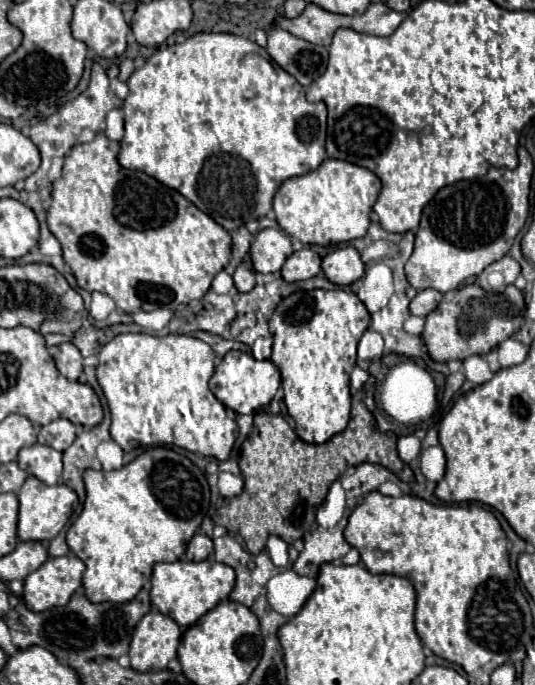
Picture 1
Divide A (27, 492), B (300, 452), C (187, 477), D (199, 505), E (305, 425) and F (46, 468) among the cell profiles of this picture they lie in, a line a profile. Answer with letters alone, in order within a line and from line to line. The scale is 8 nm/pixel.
A
B
C D
E
F

